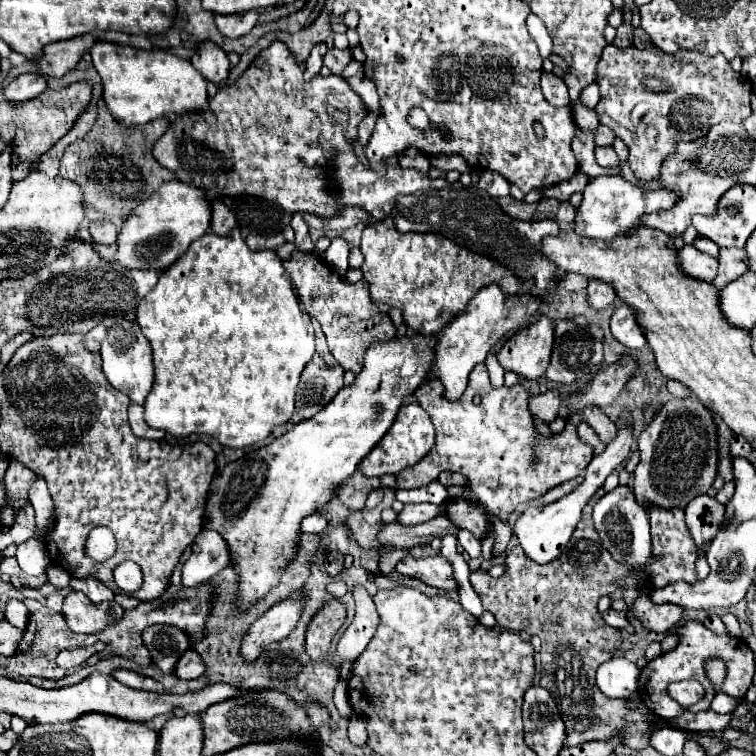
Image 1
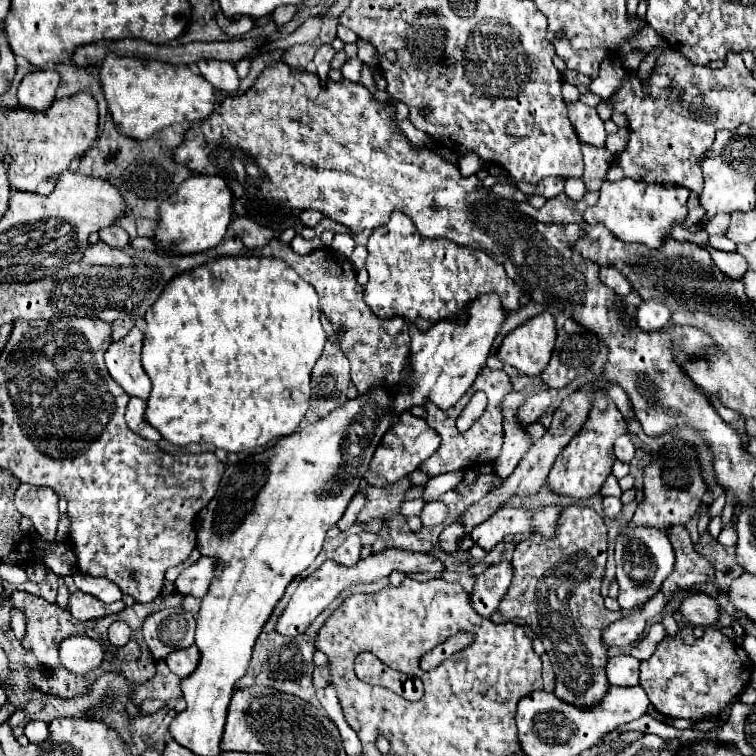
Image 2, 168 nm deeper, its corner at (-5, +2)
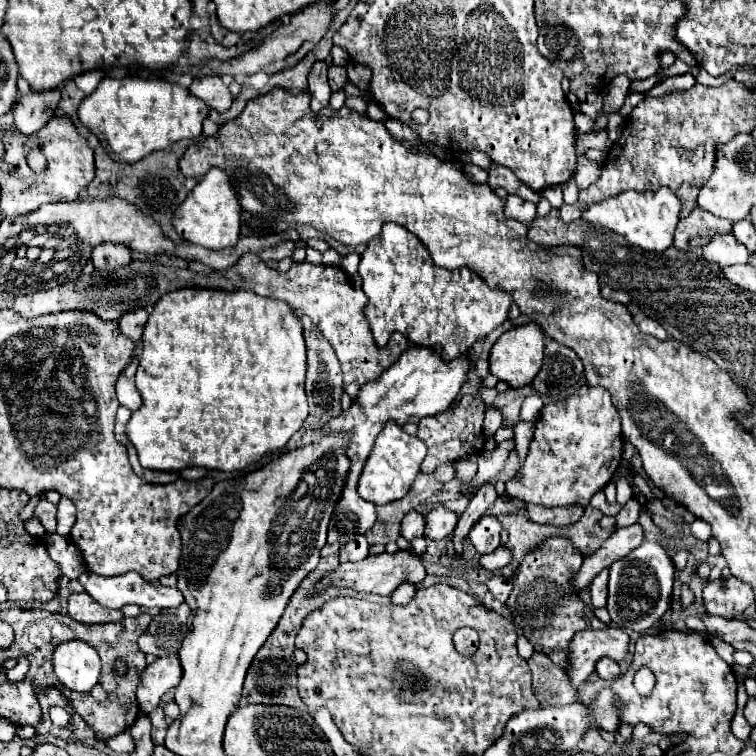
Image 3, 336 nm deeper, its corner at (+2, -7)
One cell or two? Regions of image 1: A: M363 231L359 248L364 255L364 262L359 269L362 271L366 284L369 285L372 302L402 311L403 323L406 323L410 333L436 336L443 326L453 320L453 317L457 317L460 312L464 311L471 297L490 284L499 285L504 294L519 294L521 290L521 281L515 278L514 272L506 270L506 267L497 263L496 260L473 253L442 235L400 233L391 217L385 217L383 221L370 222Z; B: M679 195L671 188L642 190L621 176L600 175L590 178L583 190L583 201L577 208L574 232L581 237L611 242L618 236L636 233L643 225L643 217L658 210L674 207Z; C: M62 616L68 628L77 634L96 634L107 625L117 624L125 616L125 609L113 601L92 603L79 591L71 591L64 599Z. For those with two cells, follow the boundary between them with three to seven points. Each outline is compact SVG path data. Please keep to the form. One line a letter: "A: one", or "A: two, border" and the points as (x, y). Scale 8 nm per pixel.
A: one
B: one
C: one

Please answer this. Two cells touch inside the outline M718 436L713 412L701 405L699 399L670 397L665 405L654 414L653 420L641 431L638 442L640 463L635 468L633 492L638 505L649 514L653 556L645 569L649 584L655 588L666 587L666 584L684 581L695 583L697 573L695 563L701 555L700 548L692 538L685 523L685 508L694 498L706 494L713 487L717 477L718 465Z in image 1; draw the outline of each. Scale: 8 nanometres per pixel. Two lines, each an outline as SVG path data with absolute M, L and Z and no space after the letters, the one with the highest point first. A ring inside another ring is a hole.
M670 397L665 405L654 414L653 420L641 431L638 442L640 463L635 468L633 492L638 505L648 513L651 506L662 509L681 508L685 510L690 501L706 494L713 487L717 477L718 465L718 436L713 412L701 405L699 399Z
M651 506L648 514L653 545L653 556L649 566L645 569L649 584L655 588L662 588L666 587L666 584L678 581L695 583L697 581L695 563L701 555L701 551L696 546L696 542L685 523L685 510L681 508L662 509Z

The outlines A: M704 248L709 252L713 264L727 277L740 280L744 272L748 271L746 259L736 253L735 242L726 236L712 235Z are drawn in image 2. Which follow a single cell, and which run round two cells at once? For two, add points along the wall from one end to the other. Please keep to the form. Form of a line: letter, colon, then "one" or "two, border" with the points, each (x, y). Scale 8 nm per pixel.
A: two, border (707, 245), (719, 250), (735, 252)

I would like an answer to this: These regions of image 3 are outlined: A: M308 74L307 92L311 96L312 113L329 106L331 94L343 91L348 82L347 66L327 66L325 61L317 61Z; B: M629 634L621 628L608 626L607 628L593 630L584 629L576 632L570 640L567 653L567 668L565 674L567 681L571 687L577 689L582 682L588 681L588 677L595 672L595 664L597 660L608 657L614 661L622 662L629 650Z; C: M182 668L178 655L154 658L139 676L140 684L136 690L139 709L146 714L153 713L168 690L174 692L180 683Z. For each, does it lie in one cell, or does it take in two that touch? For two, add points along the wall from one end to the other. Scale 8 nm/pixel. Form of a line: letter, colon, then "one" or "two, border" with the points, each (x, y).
A: two, border (329, 66), (327, 69), (327, 80), (332, 93)
B: one
C: one

